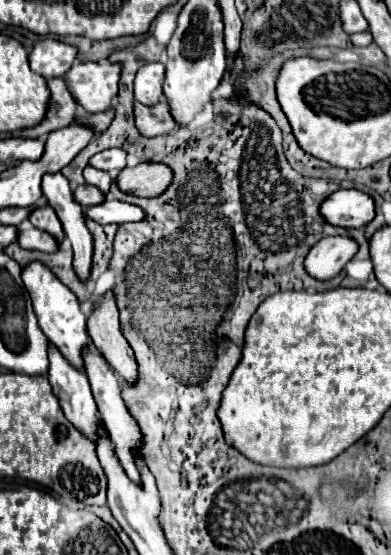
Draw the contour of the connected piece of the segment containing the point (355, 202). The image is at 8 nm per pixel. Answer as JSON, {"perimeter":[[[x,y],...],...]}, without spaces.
{"perimeter":[[[336,190],[322,202],[320,214],[332,226],[362,228],[374,218],[374,200],[360,190]]]}

